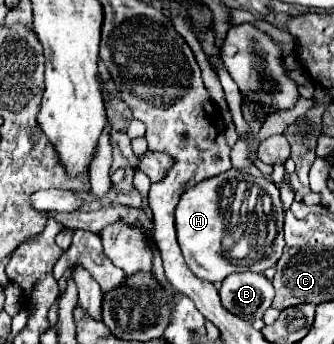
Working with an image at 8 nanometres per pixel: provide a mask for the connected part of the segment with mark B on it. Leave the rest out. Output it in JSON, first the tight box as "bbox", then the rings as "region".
{"bbox":[220,271,274,321],"region":[[[252,271],[232,273],[228,275],[228,279],[222,281],[220,297],[222,297],[222,305],[230,313],[246,321],[252,321],[252,319],[260,319],[264,311],[270,307],[274,299],[274,287],[260,273],[252,273]]]}

